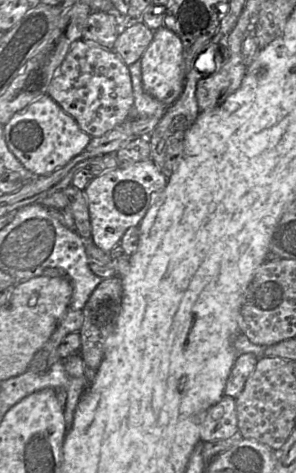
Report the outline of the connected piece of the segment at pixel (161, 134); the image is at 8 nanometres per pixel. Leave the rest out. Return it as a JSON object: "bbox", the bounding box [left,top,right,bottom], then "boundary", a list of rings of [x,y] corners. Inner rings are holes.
{"bbox":[150,67,204,175],"boundary":[[[196,67],[188,71],[184,88],[179,98],[169,105],[160,121],[150,135],[150,158],[156,166],[167,175],[166,153],[173,141],[182,140],[186,131],[195,122],[200,113],[196,87],[199,79],[204,76]]]}

